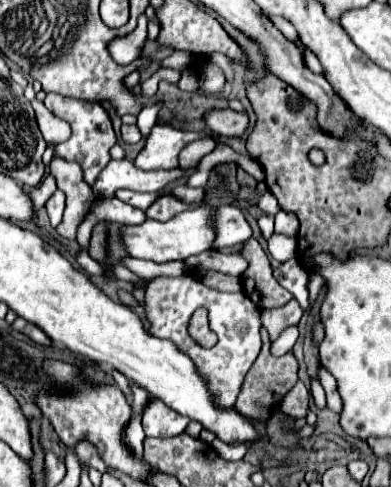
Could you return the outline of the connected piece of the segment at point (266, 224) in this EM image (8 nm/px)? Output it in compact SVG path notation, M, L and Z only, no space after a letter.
M262 215L262 217L258 219L258 227L260 227L260 231L262 231L262 237L264 237L264 239L270 239L272 233L274 233L274 217L272 217L272 215Z

